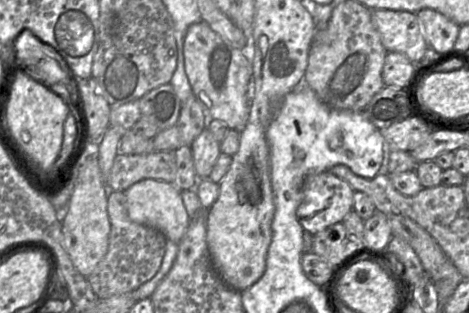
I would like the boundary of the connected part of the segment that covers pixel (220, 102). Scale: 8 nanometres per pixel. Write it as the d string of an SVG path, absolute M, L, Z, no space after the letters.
M205 22L191 24L184 40L185 72L189 79L193 93L203 108L206 108L213 119L224 121L229 129L241 132L247 124L250 103L253 99L253 66L247 59L247 46L238 49L228 45L222 37L211 29Z

